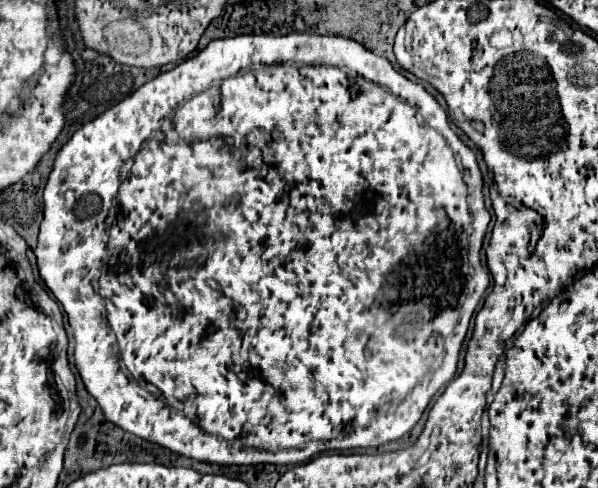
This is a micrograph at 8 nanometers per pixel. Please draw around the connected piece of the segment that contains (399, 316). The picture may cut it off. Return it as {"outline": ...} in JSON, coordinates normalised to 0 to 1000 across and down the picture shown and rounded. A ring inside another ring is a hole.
{"outline":[[[440,66],[440,68],[438,68],[438,70],[431,70],[431,72],[426,72],[426,70],[401,70],[401,72],[395,72],[395,74],[391,74],[391,78],[371,78],[371,82],[355,82],[355,86],[351,86],[351,90],[348,90],[348,94],[344,94],[344,98],[341,98],[341,102],[338,102],[338,107],[334,107],[334,111],[328,111],[328,115],[324,115],[324,119],[314,119],[314,123],[311,123],[311,127],[308,127],[308,131],[301,131],[301,135],[294,135],[294,139],[288,139],[288,143],[284,143],[284,148],[274,148],[274,152],[268,152],[268,156],[264,156],[264,160],[258,160],[258,164],[251,164],[251,168],[247,168],[247,172],[241,172],[241,176],[237,176],[237,180],[231,180],[231,184],[227,184],[227,189],[224,189],[224,193],[221,193],[221,197],[214,197],[214,201],[207,201],[207,205],[204,205],[204,209],[201,209],[201,213],[194,213],[194,217],[187,217],[187,221],[184,221],[184,225],[177,225],[177,230],[174,230],[174,234],[167,234],[167,238],[164,238],[164,242],[161,242],[161,246],[154,246],[154,250],[151,250],[151,254],[144,254],[144,258],[137,258],[137,262],[134,262],[134,266],[130,266],[130,270],[124,270],[124,279],[120,279],[120,283],[117,283],[117,291],[114,291],[114,295],[107,295],[107,303],[104,303],[104,307],[100,307],[100,311],[97,311],[97,320],[94,320],[94,332],[90,332],[90,348],[87,348],[87,352],[84,352],[84,361],[80,361],[80,377],[77,377],[77,389],[74,389],[74,451],[70,451],[70,463],[67,463],[67,484],[64,484],[64,504],[60,504],[60,512],[57,512],[57,520],[60,520],[60,529],[64,529],[64,553],[67,553],[67,566],[70,566],[70,574],[74,574],[74,582],[77,582],[77,590],[80,590],[80,594],[84,594],[84,598],[87,598],[87,602],[90,602],[90,607],[94,607],[94,615],[97,615],[97,619],[100,619],[100,623],[104,623],[104,631],[107,631],[107,635],[110,635],[110,643],[114,643],[114,660],[117,660],[117,668],[120,668],[120,676],[124,676],[124,701],[127,701],[127,705],[124,705],[124,734],[127,734],[127,754],[130,754],[130,762],[134,762],[134,770],[137,770],[137,779],[140,779],[140,787],[144,787],[144,799],[147,799],[147,803],[151,803],[151,811],[157,811],[157,816],[161,816],[161,820],[164,820],[164,828],[167,828],[167,836],[171,836],[171,840],[174,840],[174,852],[177,852],[177,857],[181,857],[181,861],[184,861],[184,865],[187,865],[187,869],[194,869],[194,873],[201,873],[201,877],[204,877],[204,881],[211,881],[211,885],[217,885],[217,889],[227,889],[227,893],[234,893],[234,898],[241,898],[241,902],[251,902],[251,906],[261,906],[261,910],[268,910],[268,914],[274,914],[274,918],[284,918],[284,922],[288,922],[288,926],[294,926],[294,930],[304,930],[304,934],[318,934],[318,939],[331,939],[331,943],[338,943],[338,947],[346,947],[346,949],[358,949],[358,951],[381,951],[381,955],[385,955],[385,951],[502,951],[502,947],[512,947],[512,943],[518,943],[518,939],[522,939],[522,934],[528,934],[528,930],[535,930],[535,926],[542,926],[542,922],[582,922],[582,918],[629,918],[629,914],[639,914],[639,910],[645,910],[645,906],[656,906],[656,902],[666,902],[666,898],[672,898],[672,893],[676,893],[676,889],[682,889],[682,885],[686,885],[686,881],[689,881],[689,877],[692,877],[692,873],[696,873],[696,865],[699,865],[699,861],[702,861],[702,857],[706,857],[706,848],[709,848],[709,840],[712,840],[712,832],[716,832],[716,828],[719,828],[719,820],[722,820],[722,811],[726,811],[726,807],[729,807],[729,803],[732,803],[732,795],[736,795],[736,791],[742,791],[742,787],[749,787],[749,783],[753,783],[753,779],[756,779],[756,770],[759,770],[759,762],[763,762],[763,746],[766,746],[766,730],[769,730],[769,717],[773,717],[773,701],[776,701],[776,693],[779,693],[779,684],[783,684],[783,664],[786,664],[786,652],[789,652],[789,643],[793,643],[793,635],[796,635],[796,623],[803,623],[803,611],[806,611],[806,607],[809,607],[809,598],[813,598],[813,590],[816,590],[816,586],[818,586],[818,582],[819,582],[819,568],[818,568],[818,559],[816,559],[816,553],[814,553],[814,551],[813,551],[813,549],[811,549],[811,547],[809,547],[809,543],[808,543],[808,539],[806,539],[806,535],[804,535],[804,512],[806,512],[806,492],[809,492],[809,480],[813,480],[813,467],[816,467],[816,455],[819,455],[819,439],[816,439],[816,430],[813,430],[813,426],[809,426],[809,400],[808,400],[808,367],[806,367],[806,352],[804,352],[804,350],[803,350],[803,344],[799,344],[799,332],[796,332],[796,311],[793,311],[793,307],[789,307],[789,303],[783,303],[783,299],[779,299],[779,295],[773,295],[773,291],[769,291],[769,283],[766,283],[766,279],[763,279],[763,275],[759,275],[759,266],[756,266],[756,262],[753,262],[753,254],[749,254],[749,248],[751,248],[751,244],[749,244],[749,236],[747,236],[747,230],[746,230],[746,227],[744,227],[744,225],[739,225],[739,217],[736,217],[736,213],[732,213],[732,209],[729,209],[729,205],[726,205],[726,197],[722,197],[722,193],[716,193],[716,189],[712,189],[712,184],[709,184],[709,180],[706,180],[706,176],[702,176],[702,172],[699,172],[699,168],[689,168],[689,164],[682,164],[682,160],[676,160],[676,156],[672,156],[672,152],[669,152],[669,148],[662,148],[662,143],[659,143],[659,139],[656,139],[656,131],[652,131],[652,127],[649,127],[649,123],[645,123],[645,119],[635,119],[635,115],[629,115],[629,111],[622,111],[622,107],[619,107],[619,102],[612,102],[612,98],[609,98],[609,94],[605,94],[605,90],[599,90],[599,86],[592,86],[592,82],[585,82],[585,78],[569,78],[569,74],[535,74],[535,70],[498,70],[498,66],[488,66],[488,70],[478,70],[478,72],[472,72],[472,74],[460,74],[460,72],[452,72],[452,70],[448,70],[448,68],[443,68],[443,66]],[[114,389],[124,389],[124,393],[127,393],[127,398],[134,398],[134,402],[107,402],[107,398],[110,398],[110,393],[114,393]],[[786,459],[789,459],[789,480],[786,480],[786,488],[784,488],[784,492],[783,492],[783,496],[784,496],[784,500],[783,500],[783,516],[779,516],[779,504],[769,504],[769,508],[766,508],[766,504],[756,504],[756,508],[753,508],[753,504],[749,504],[749,492],[746,492],[746,484],[749,484],[749,475],[783,475],[783,471],[786,471]],[[174,545],[177,545],[177,549],[174,549],[174,557],[171,557],[171,566],[167,566],[167,602],[171,602],[171,607],[174,607],[174,611],[177,611],[177,615],[171,615],[171,607],[167,607],[167,602],[164,602],[164,594],[161,594],[161,590],[157,590],[157,582],[154,582],[154,578],[157,578],[157,564],[159,564],[159,559],[167,559],[167,551],[169,551],[169,549],[171,549],[171,547],[174,547]],[[197,709],[201,709],[201,725],[204,725],[204,738],[207,738],[207,746],[211,746],[211,754],[214,754],[214,762],[217,762],[217,766],[221,766],[221,770],[224,770],[224,775],[221,775],[221,770],[211,770],[211,762],[204,762],[204,746],[201,746],[201,725],[197,725]]]}

